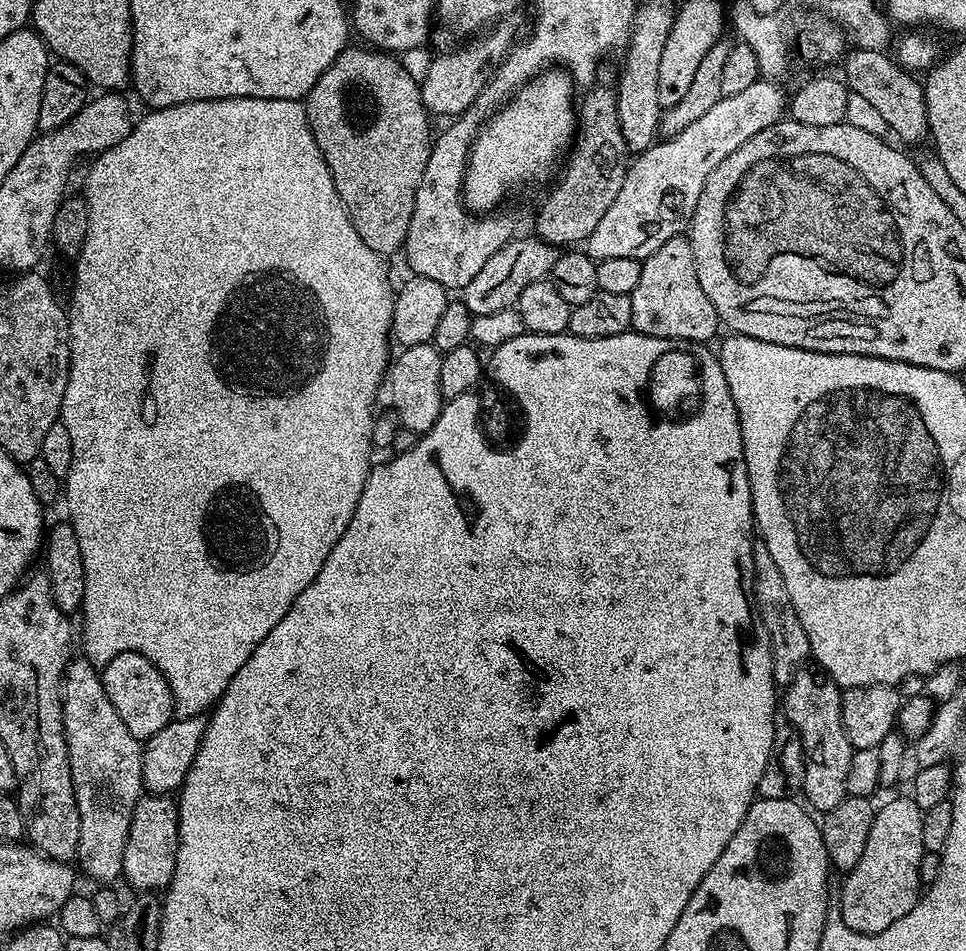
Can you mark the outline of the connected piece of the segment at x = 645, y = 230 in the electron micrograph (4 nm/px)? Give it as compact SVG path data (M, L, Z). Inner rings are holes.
M761 78L754 86L742 90L742 94L730 94L723 96L702 118L697 118L693 124L686 126L682 134L674 134L659 142L651 144L645 152L639 153L629 163L628 173L622 184L617 198L611 203L610 208L598 221L598 226L590 234L586 241L586 251L593 260L599 262L606 258L634 258L643 262L666 238L674 238L681 235L691 225L692 215L698 206L698 198L702 198L702 186L706 186L706 178L714 171L714 166L722 162L722 158L730 158L742 142L750 142L754 134L758 134L763 128L769 128L785 119L786 116L786 92L768 78Z

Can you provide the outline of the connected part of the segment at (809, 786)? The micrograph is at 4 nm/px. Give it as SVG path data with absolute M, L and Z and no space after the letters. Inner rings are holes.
M801 670L782 692L782 716L798 730L804 747L803 799L809 809L823 814L834 810L848 795L846 774L854 751L842 722L842 689L823 671Z

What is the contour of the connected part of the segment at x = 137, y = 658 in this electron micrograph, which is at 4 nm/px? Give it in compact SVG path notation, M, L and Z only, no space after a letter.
M127 652L118 654L118 658L110 658L110 662L103 665L100 680L104 683L106 698L110 698L114 710L118 710L118 718L122 718L126 730L130 730L136 740L149 740L173 720L174 705L168 680L158 666L140 652Z

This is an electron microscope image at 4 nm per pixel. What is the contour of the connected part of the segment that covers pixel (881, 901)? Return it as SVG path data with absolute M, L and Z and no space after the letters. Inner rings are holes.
M912 798L888 800L884 808L876 808L870 838L866 838L866 850L862 850L858 866L854 866L854 870L843 877L844 889L840 892L839 911L846 926L855 932L878 934L914 910L918 899L916 866L925 853L922 842L923 817L923 811L917 808Z

